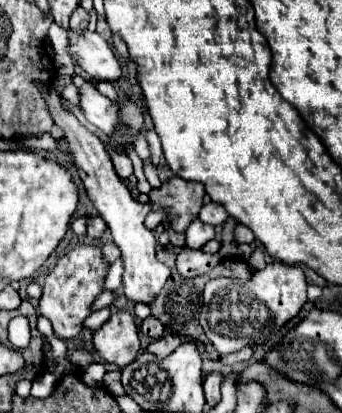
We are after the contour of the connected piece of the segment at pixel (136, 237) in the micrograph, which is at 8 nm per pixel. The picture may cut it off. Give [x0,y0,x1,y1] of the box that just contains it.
[43,88,171,304]

